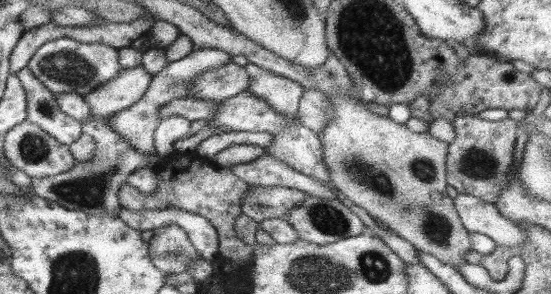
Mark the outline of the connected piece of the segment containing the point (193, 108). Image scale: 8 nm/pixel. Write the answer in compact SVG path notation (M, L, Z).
M196 98L172 99L161 107L159 121L171 115L179 115L190 120L211 119L217 113L219 102Z

